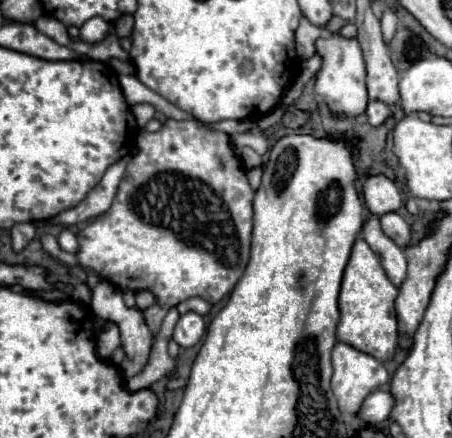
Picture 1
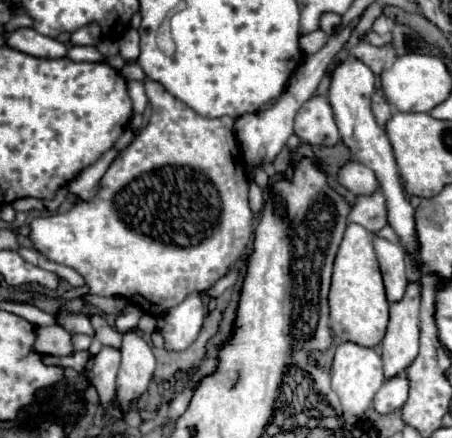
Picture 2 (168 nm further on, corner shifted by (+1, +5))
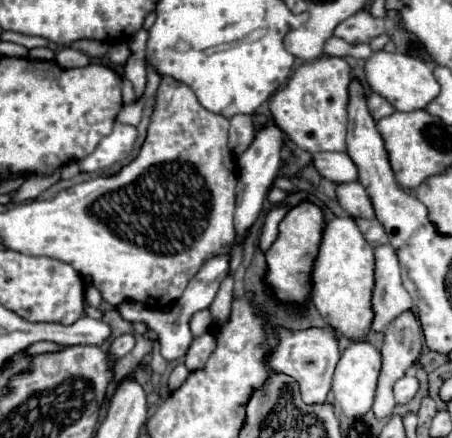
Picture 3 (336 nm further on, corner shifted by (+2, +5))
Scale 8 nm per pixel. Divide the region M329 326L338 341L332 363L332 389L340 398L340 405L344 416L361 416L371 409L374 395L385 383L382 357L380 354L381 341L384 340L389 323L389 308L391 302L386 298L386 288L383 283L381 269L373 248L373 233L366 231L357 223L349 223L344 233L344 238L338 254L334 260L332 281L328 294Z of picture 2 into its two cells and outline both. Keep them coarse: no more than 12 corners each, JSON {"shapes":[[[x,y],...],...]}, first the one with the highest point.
{"shapes":[[[349,223],[334,260],[329,326],[378,349],[389,323],[373,233]],[[338,342],[332,389],[344,416],[371,409],[385,383],[380,349]]]}

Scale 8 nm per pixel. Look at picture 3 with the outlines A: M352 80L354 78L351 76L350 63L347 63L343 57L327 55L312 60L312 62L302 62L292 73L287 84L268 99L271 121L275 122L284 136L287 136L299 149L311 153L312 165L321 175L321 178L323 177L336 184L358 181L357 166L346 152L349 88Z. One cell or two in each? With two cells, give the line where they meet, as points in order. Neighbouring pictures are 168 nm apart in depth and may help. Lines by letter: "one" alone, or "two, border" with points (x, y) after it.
A: two, border (345, 152), (319, 151), (311, 154)

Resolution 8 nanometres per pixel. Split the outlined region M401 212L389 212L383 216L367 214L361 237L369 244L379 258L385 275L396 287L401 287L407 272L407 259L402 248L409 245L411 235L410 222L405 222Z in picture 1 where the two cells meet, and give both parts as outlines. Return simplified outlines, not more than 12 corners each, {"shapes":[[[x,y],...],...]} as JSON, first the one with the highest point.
{"shapes":[[[401,212],[379,216],[379,225],[397,246],[406,248],[411,235],[410,222]],[[367,214],[361,237],[385,275],[401,287],[407,272],[402,248]]]}

